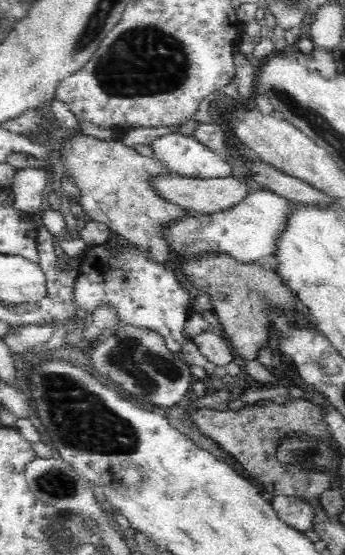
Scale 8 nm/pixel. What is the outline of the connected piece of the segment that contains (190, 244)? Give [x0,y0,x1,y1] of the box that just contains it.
[164,189,294,264]

